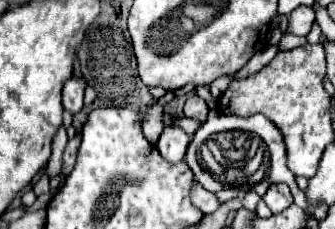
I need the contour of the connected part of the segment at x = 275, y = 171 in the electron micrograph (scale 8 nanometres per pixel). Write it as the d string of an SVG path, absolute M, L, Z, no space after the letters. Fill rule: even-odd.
M210 110L208 120L196 130L192 142L188 144L186 164L194 172L194 178L208 190L218 192L224 188L234 188L242 192L254 190L264 196L270 184L288 184L294 196L294 202L300 208L306 208L306 198L296 186L296 176L286 166L286 144L284 136L274 122L264 114L254 114L250 118L224 116Z

